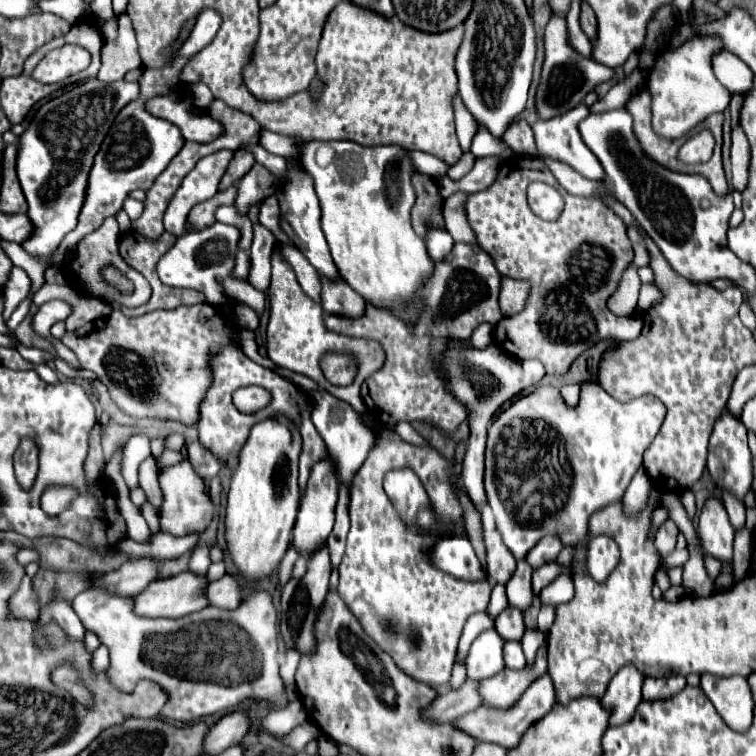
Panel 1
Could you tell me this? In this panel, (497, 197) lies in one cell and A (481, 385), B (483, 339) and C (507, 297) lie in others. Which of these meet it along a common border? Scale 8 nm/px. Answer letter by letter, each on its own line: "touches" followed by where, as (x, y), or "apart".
A: touches (522, 359)
B: touches (495, 334)
C: touches (527, 298)

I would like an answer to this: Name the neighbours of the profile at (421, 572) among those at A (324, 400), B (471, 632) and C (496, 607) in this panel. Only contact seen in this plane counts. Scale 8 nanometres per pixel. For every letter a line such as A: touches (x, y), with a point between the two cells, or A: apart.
A: touches (366, 458)
B: touches (463, 628)
C: touches (489, 598)

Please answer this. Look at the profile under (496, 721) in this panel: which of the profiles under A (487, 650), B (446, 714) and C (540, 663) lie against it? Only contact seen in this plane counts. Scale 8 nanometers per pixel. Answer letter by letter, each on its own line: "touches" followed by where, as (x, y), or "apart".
A: apart
B: touches (466, 713)
C: touches (518, 697)

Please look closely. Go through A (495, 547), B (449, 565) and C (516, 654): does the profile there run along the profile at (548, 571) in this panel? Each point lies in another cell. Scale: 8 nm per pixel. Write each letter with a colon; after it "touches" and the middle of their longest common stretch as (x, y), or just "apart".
A: apart
B: apart
C: apart

